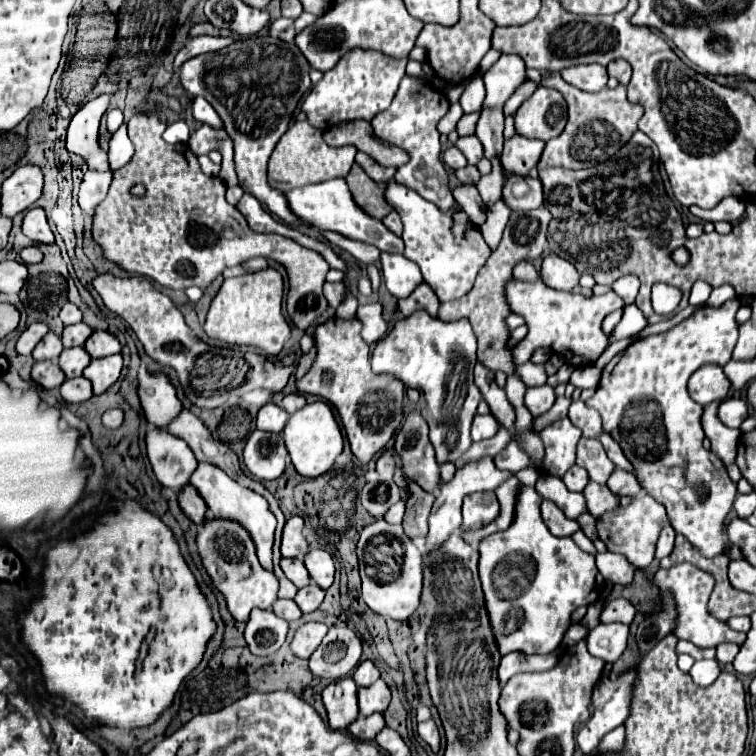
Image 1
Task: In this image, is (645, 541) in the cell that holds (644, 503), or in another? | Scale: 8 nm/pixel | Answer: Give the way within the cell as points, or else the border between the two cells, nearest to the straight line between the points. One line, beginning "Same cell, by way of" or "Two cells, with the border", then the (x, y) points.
Same cell, by way of (636, 522)

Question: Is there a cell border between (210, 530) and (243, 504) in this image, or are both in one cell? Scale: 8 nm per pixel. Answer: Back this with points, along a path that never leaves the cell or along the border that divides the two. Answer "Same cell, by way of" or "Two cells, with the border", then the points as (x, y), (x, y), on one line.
Two cells, with the border (208, 512), (213, 517), (234, 518), (235, 521), (240, 521), (243, 527), (249, 531), (252, 540), (255, 542), (259, 563), (265, 569), (272, 571)

